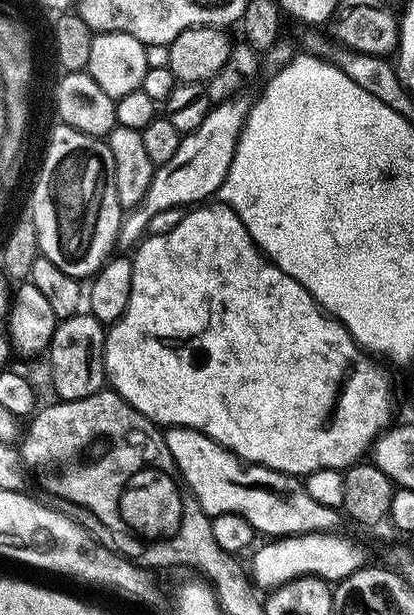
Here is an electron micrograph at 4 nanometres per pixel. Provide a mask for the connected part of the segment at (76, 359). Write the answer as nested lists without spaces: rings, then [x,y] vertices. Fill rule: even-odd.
[[[79,311],[74,317],[60,318],[47,348],[48,355],[51,389],[60,400],[87,399],[87,395],[95,395],[106,384],[107,329],[92,313]]]

